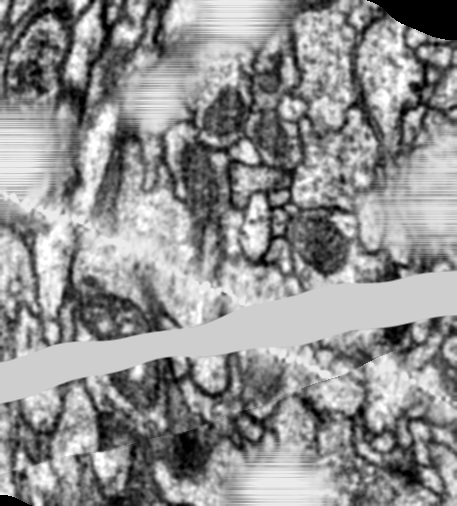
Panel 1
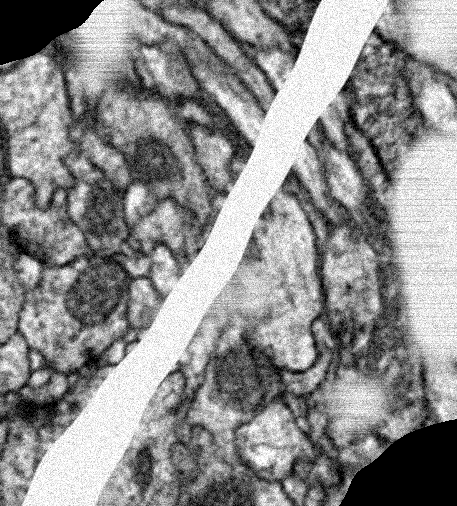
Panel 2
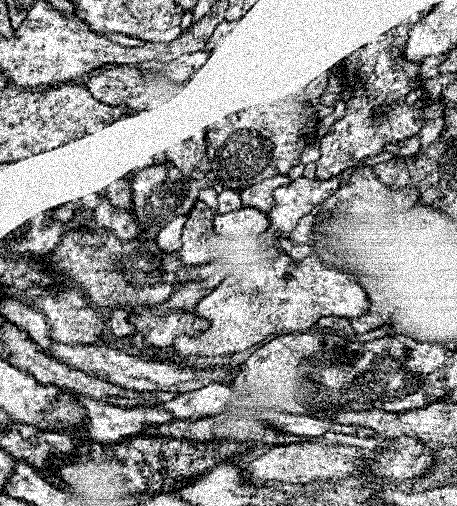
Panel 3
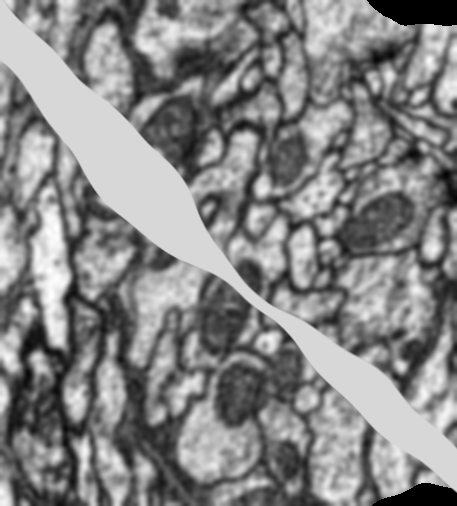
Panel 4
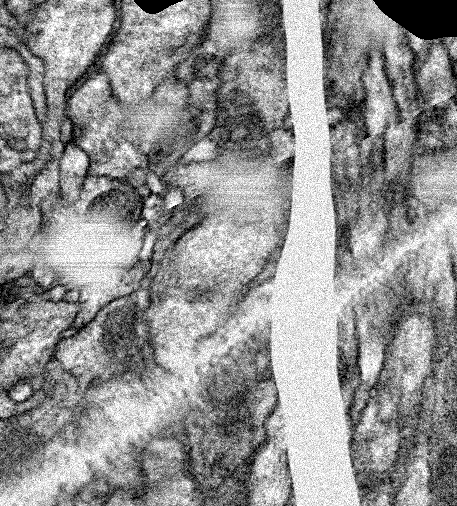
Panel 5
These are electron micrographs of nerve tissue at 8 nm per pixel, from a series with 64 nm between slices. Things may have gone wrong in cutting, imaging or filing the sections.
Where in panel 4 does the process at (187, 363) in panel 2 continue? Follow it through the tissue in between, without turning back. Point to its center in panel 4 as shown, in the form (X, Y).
(315, 197)

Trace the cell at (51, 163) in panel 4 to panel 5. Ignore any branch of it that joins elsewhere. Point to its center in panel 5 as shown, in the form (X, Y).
(376, 440)

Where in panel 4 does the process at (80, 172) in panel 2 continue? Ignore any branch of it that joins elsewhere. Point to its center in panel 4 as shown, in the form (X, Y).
(307, 397)

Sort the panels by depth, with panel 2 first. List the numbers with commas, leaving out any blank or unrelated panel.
2, 3, 5, 1, 4

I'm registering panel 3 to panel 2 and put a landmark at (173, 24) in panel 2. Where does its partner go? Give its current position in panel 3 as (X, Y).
(40, 347)

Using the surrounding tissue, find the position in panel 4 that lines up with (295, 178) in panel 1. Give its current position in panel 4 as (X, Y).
(342, 295)

